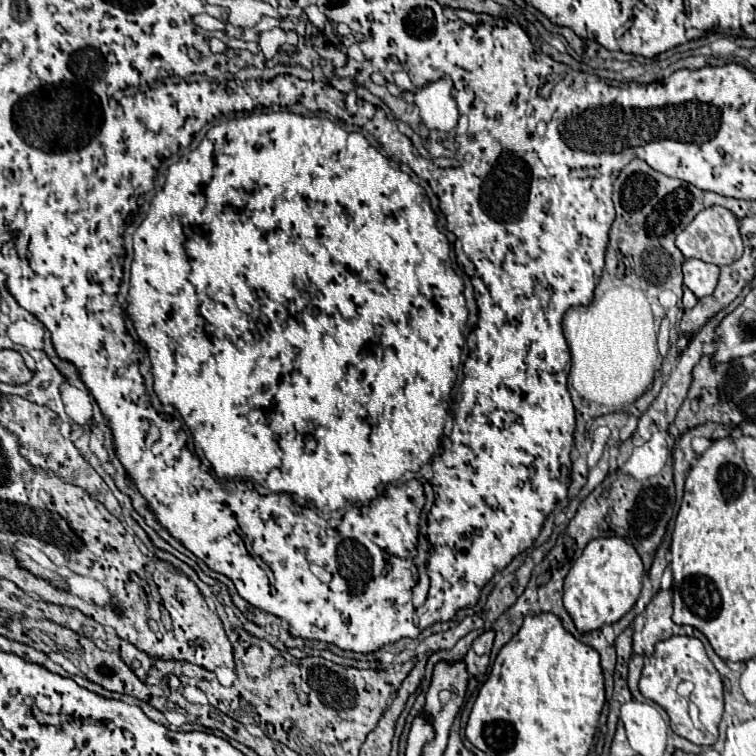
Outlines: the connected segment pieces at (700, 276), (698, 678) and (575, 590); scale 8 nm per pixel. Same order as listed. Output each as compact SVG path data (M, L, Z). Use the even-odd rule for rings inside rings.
M686 259L682 263L682 273L684 273L684 285L700 299L714 291L720 269L716 265L698 259Z
M682 635L682 637L670 637L666 641L660 641L654 647L654 653L652 653L648 665L644 665L644 669L642 669L640 693L646 699L652 699L654 703L658 703L668 713L670 727L676 735L680 735L696 745L702 745L702 747L710 747L716 743L718 723L722 719L722 707L724 707L722 679L720 679L716 667L712 665L712 661L706 657L706 651L704 651L704 645L700 639ZM682 683L692 683L692 695L690 694L688 698L681 697L678 692L676 693L676 687L678 689ZM689 698L700 709L700 721L704 725L704 731L694 727L688 711Z
M598 537L586 545L564 579L564 607L580 633L590 633L606 623L616 623L630 611L642 589L644 565L634 545L622 537Z

